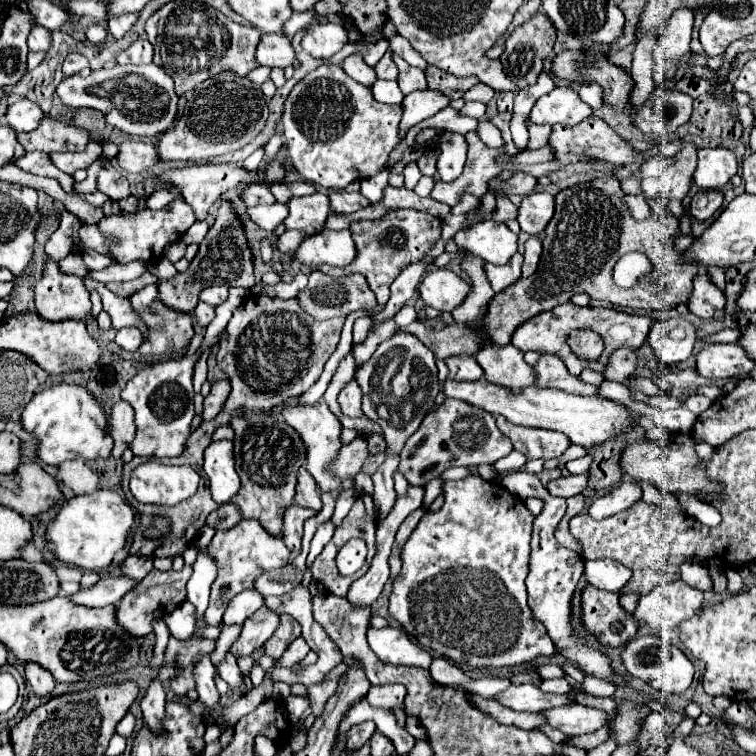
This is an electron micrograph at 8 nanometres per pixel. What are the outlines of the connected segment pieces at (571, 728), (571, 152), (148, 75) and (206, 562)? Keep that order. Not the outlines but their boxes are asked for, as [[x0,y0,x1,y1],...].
[[544,706,614,736],[548,116,646,166],[56,64,178,138],[188,526,217,622]]

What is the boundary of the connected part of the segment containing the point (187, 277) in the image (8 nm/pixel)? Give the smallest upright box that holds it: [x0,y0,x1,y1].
[158,200,254,312]

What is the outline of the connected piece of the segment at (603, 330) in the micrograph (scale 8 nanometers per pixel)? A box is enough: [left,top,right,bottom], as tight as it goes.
[512,302,654,376]

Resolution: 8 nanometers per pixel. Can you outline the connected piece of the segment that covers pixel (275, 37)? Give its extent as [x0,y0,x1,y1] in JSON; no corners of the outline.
[256,34,298,68]

